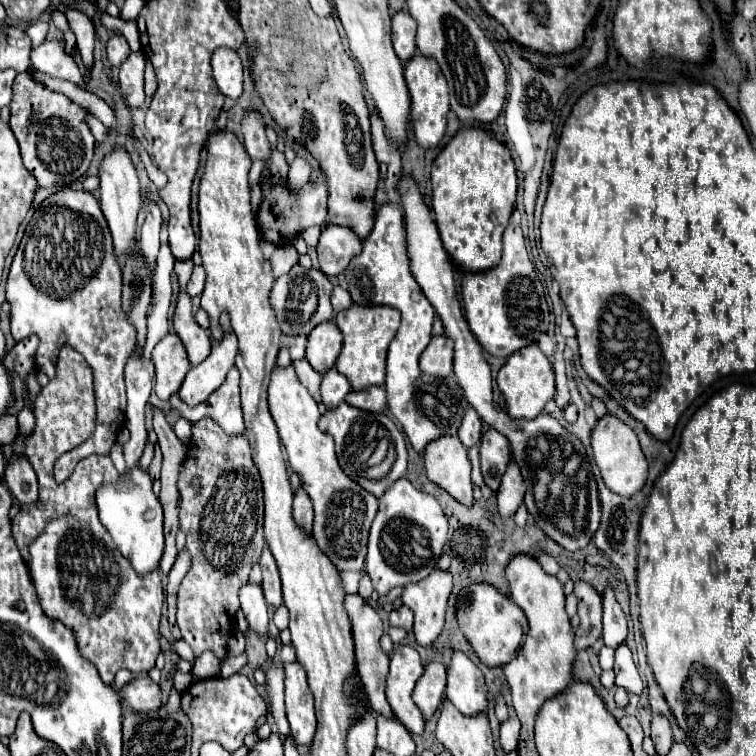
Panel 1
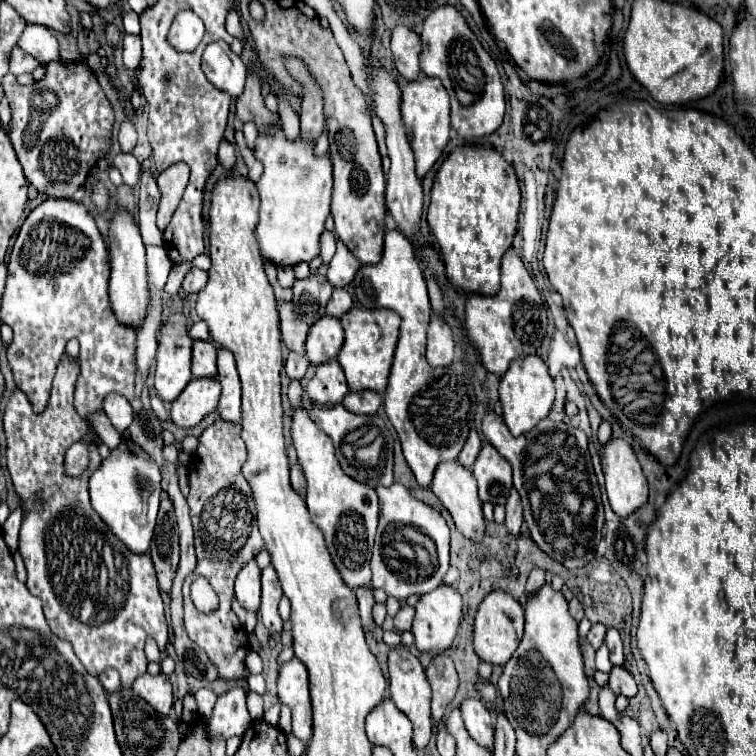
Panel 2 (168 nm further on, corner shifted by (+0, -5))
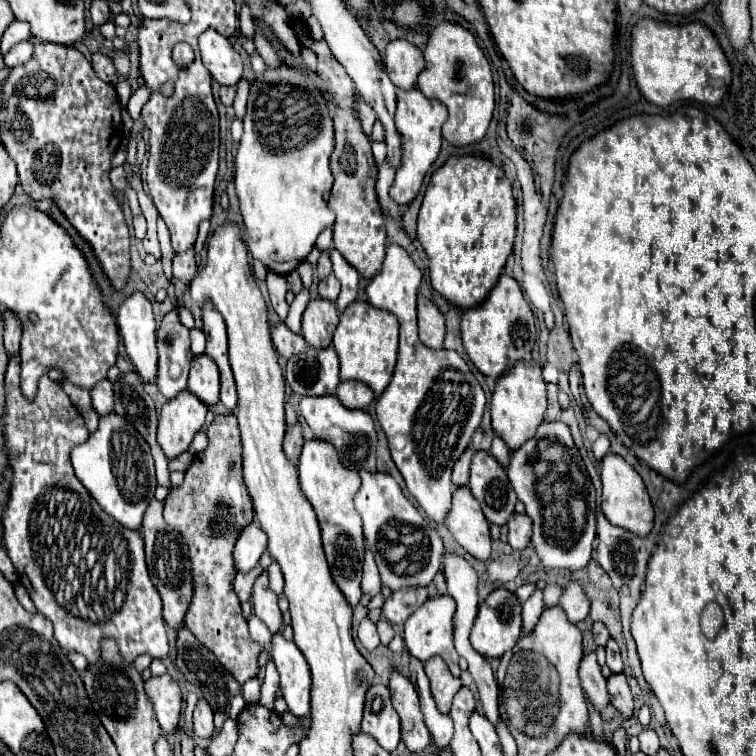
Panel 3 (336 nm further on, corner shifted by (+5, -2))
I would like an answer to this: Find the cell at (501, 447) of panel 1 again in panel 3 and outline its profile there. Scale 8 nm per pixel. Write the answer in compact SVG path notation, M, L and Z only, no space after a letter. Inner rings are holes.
M476 451L470 469L470 491L480 501L486 519L494 525L504 525L514 513L516 493L508 483L502 465L486 451Z

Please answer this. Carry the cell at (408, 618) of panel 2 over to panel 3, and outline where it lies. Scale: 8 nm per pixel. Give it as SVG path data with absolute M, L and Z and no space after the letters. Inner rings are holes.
M400 587L392 591L392 595L386 599L382 611L392 625L400 627L412 615L412 611L418 609L428 599L430 599L428 587Z

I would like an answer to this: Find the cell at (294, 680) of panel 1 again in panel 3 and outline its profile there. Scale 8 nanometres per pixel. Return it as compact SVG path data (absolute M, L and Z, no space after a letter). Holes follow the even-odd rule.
M276 633L272 637L270 649L262 651L260 659L264 665L268 659L274 661L280 673L282 697L286 699L288 709L296 717L306 717L310 713L310 669L296 643L286 641L282 633Z

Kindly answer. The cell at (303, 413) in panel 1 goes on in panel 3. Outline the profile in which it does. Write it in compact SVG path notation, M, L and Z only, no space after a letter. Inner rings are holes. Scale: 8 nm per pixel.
M304 441L300 461L300 487L308 501L312 503L320 531L322 531L322 547L328 559L328 567L334 583L346 597L350 607L356 607L362 597L360 581L362 581L362 563L364 563L364 541L362 541L362 519L356 511L354 497L360 489L360 477L356 471L344 467L338 459L336 449L326 441Z

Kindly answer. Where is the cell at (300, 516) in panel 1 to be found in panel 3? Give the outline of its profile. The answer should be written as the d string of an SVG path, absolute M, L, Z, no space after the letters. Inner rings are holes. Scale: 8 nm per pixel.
M300 423L286 427L286 437L284 437L284 453L286 453L286 457L288 457L290 461L298 463L302 443L304 443L304 435L302 435L302 427L300 427Z

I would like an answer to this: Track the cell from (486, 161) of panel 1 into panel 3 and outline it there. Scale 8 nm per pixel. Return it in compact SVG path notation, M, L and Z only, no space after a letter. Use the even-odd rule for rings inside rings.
M450 157L432 173L418 215L418 241L428 255L432 287L454 307L466 311L488 297L496 285L516 233L512 183L490 159Z

